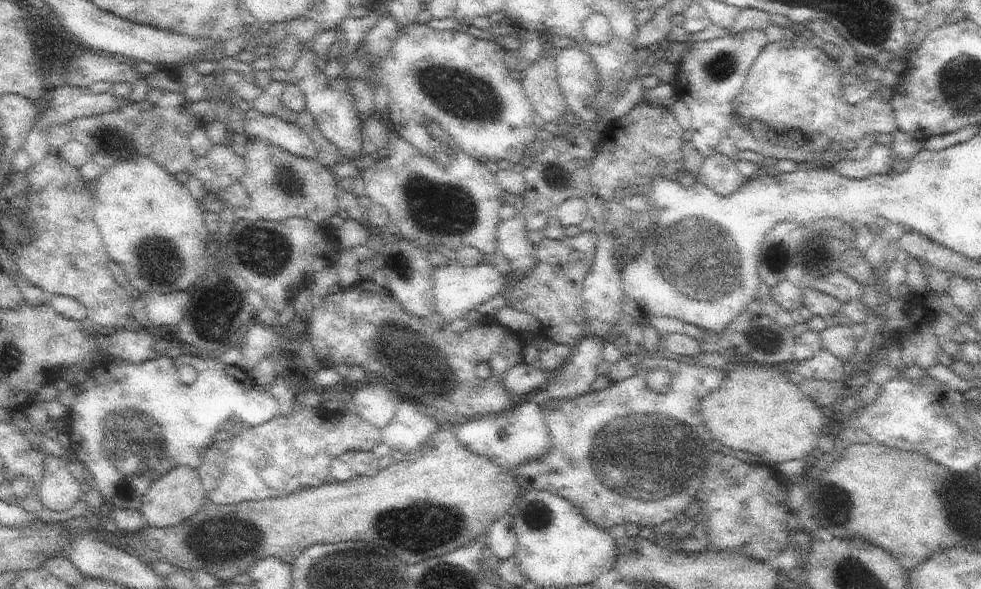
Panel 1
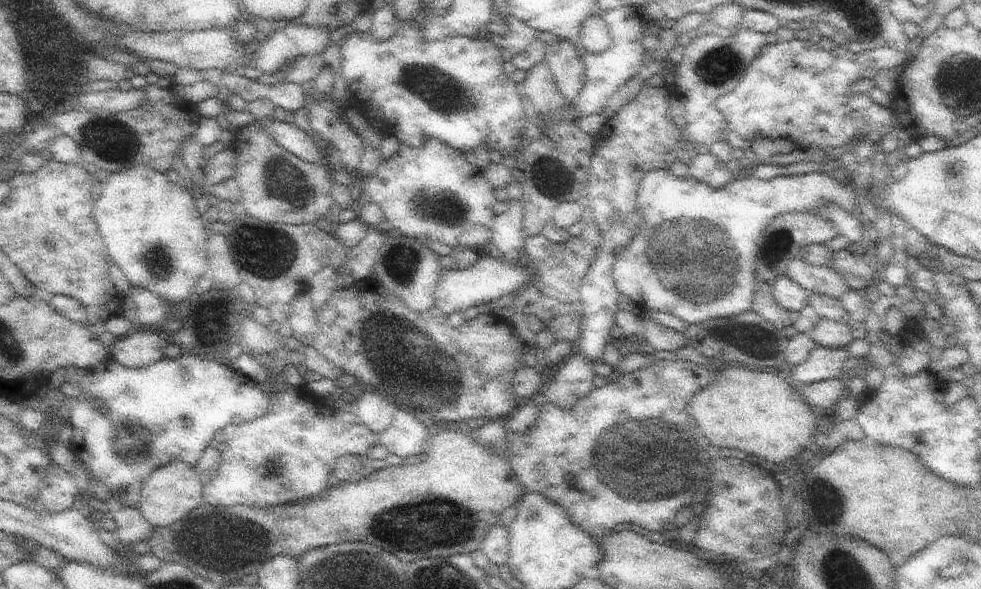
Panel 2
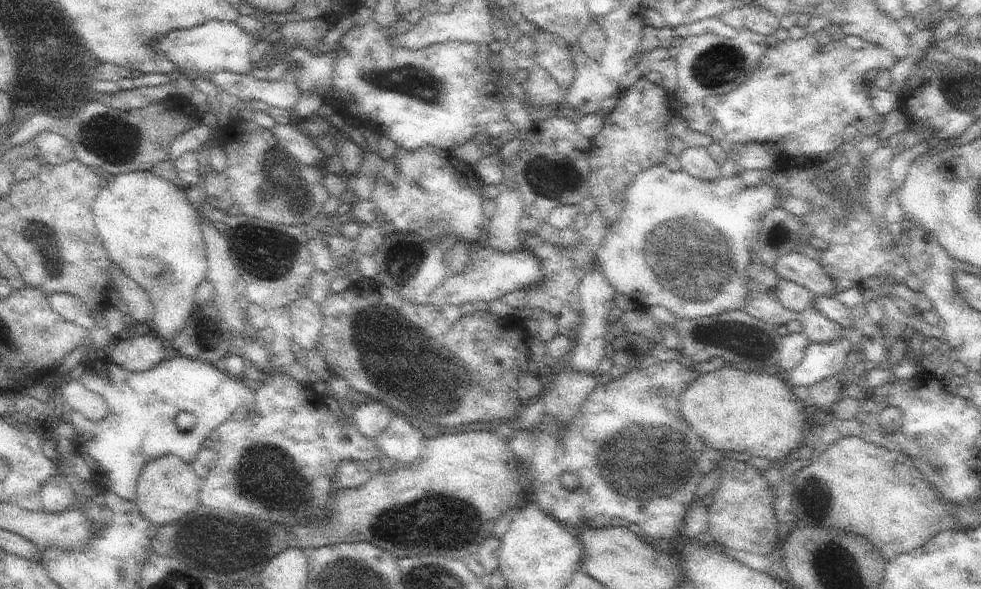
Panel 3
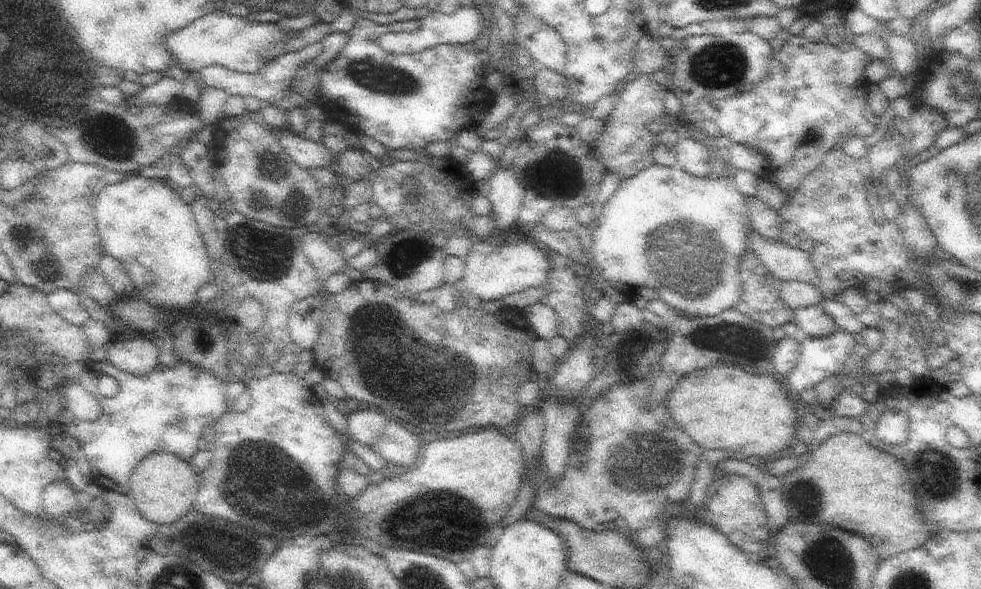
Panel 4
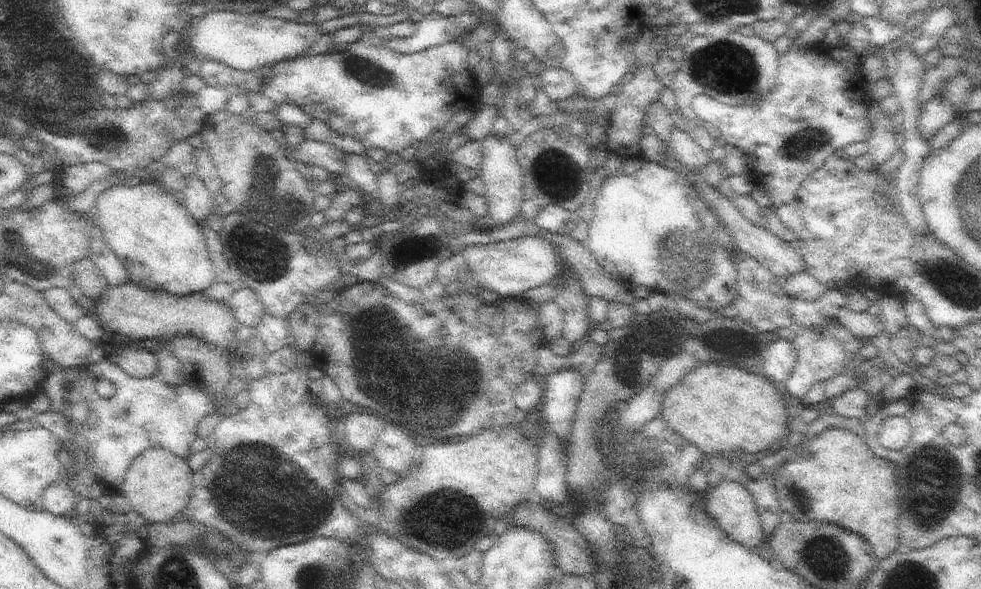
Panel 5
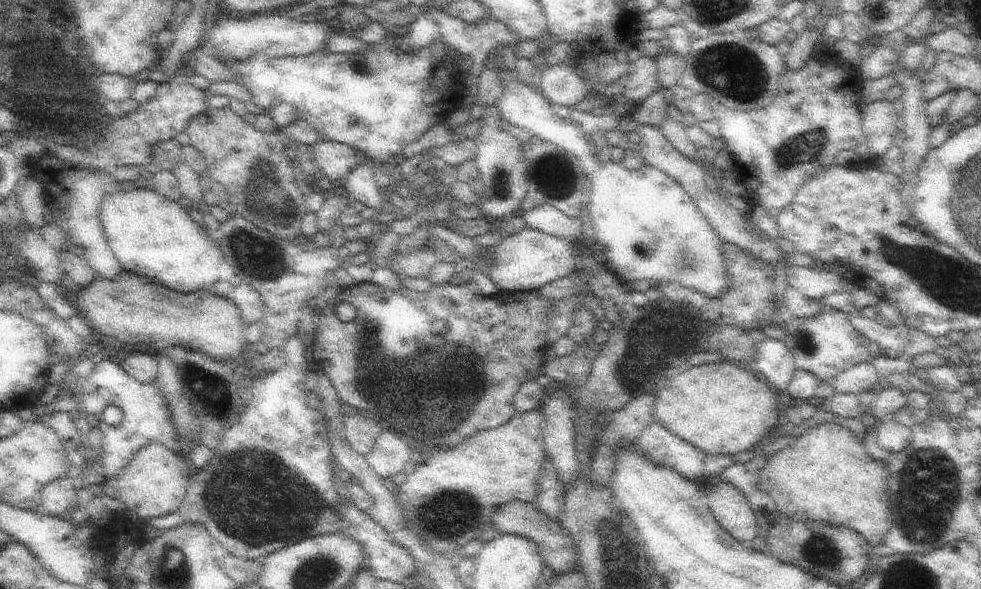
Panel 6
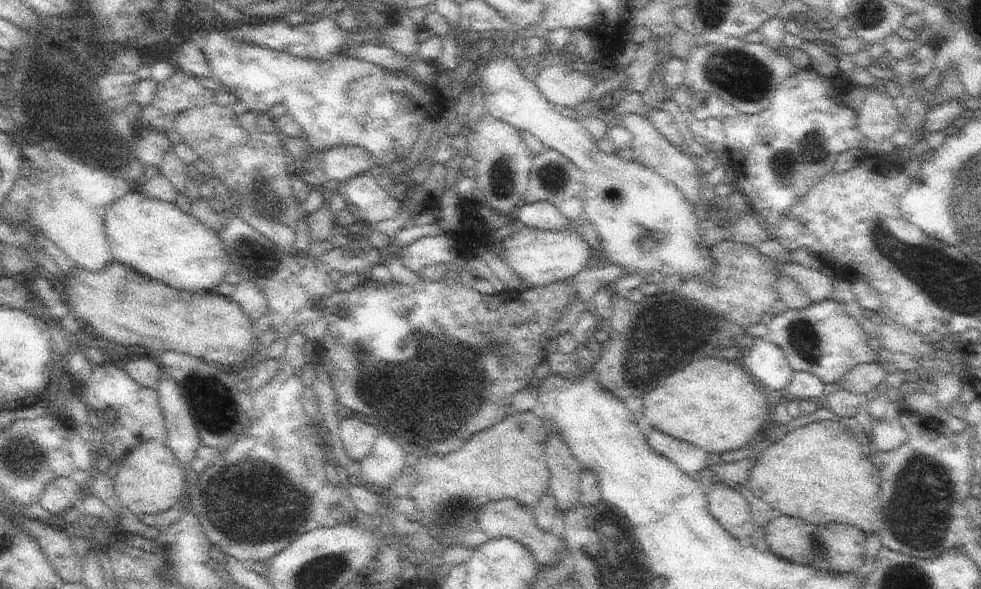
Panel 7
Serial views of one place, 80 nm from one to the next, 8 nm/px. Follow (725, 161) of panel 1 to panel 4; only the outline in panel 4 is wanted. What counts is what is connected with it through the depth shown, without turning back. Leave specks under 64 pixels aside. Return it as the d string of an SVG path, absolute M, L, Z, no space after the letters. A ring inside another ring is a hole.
M678 137L675 153L679 166L688 174L708 177L712 170L709 150L700 141Z

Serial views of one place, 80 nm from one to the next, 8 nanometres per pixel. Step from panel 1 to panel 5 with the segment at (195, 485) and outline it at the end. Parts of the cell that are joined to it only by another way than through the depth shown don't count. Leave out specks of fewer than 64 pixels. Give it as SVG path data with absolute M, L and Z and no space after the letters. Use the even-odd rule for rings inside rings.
M154 447L145 450L127 470L119 491L126 496L132 508L146 522L173 522L183 516L193 491L193 472L186 459L180 458L171 450Z

